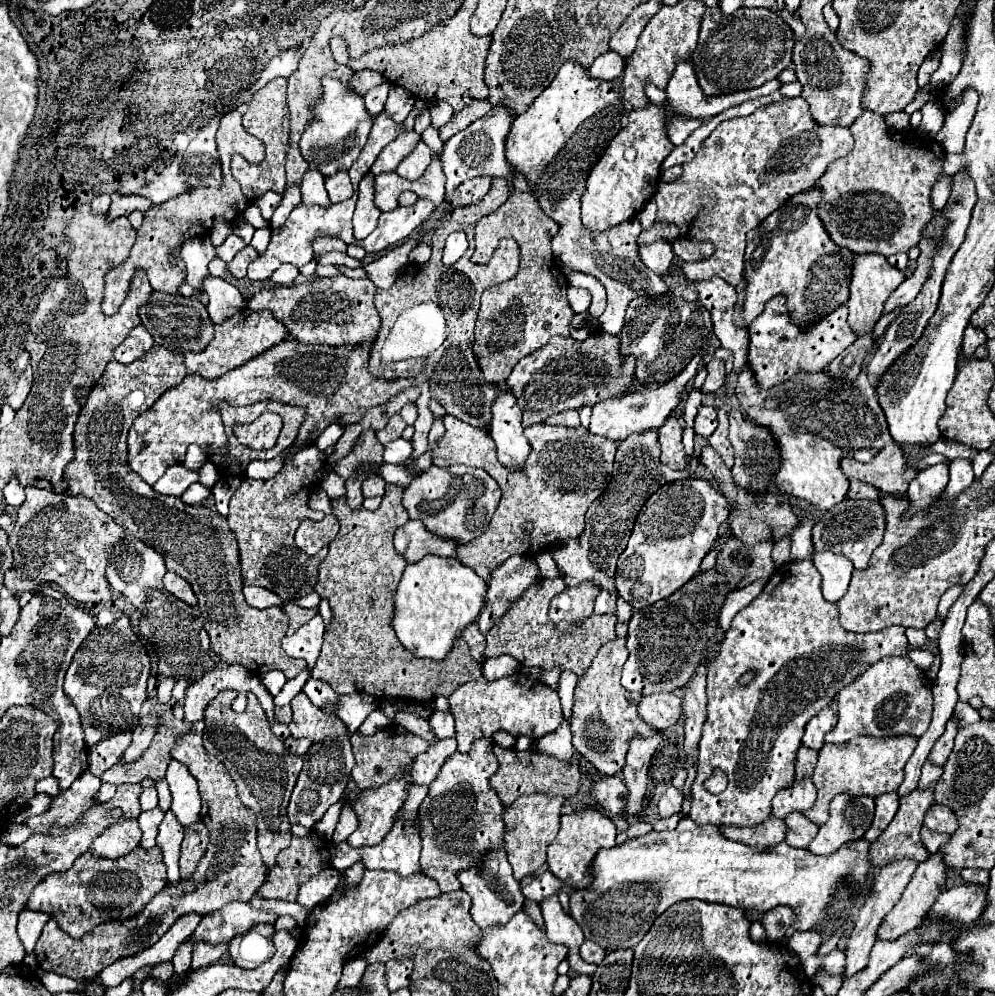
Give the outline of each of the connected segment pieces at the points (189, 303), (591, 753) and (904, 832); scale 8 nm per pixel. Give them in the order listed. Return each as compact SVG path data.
M153 293L147 301L147 305L141 307L139 313L143 325L149 329L149 333L155 337L155 343L171 349L175 353L199 353L203 351L209 341L213 339L213 321L209 319L207 307L195 299L195 297L183 297L183 295L167 295L167 293Z
M617 637L615 641L605 643L599 649L597 657L593 659L593 665L585 671L585 677L579 679L575 689L571 721L573 745L589 763L593 763L605 775L615 775L617 771L623 769L629 741L635 735L645 737L653 735L653 729L637 715L637 701L641 699L641 693L627 691L621 685L621 669L625 661L627 661L625 639Z
M933 785L927 787L927 789L915 789L913 793L905 795L899 799L899 811L897 815L893 817L893 821L887 825L887 829L879 835L877 841L871 843L869 847L869 863L871 863L871 871L875 869L881 869L883 865L889 865L893 861L899 861L899 857L913 857L915 863L923 863L929 859L929 851L925 849L925 845L921 843L921 837L919 837L919 831L923 827L923 817L925 813L929 811L929 807L933 805Z

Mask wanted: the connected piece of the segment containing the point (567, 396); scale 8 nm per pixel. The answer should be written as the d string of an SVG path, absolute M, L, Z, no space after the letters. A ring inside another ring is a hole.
M593 329L585 341L573 337L551 337L547 345L523 357L509 375L517 403L523 409L523 427L543 423L547 417L581 407L593 407L605 399L619 399L649 385L635 377L635 357L621 357L621 337Z

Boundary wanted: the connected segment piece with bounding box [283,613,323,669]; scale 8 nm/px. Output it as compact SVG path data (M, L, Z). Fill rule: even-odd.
M317 613L311 621L301 625L293 635L283 639L283 649L289 657L301 657L307 661L309 669L315 665L323 643L323 619Z

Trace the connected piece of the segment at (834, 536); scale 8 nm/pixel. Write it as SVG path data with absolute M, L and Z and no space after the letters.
M845 499L837 503L833 509L825 511L823 517L813 527L813 547L815 551L831 551L849 559L855 569L865 569L873 549L881 543L885 527L885 511L881 509L879 501L853 501Z

